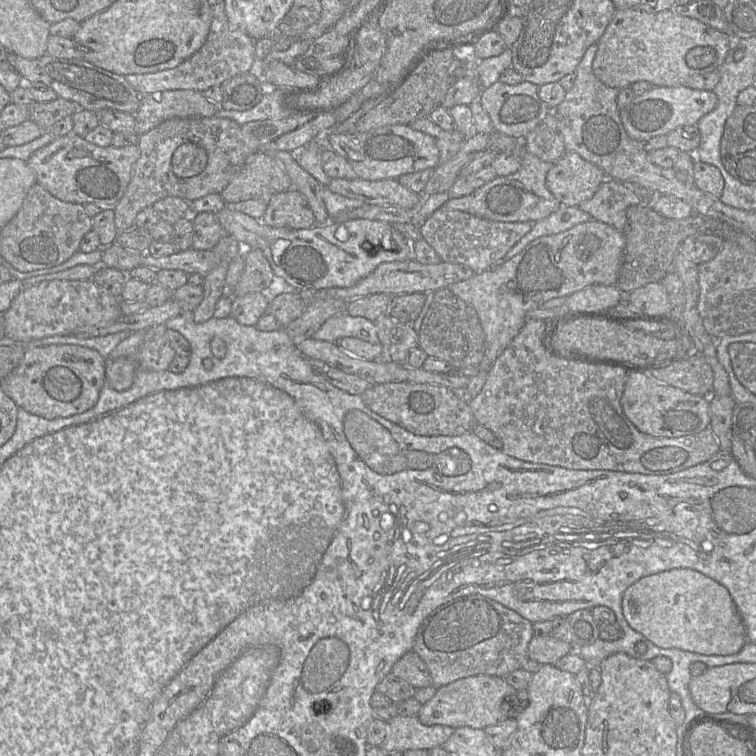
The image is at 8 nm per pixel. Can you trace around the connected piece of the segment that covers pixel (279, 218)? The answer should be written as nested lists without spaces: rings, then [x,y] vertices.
[[[298,190],[273,194],[261,222],[270,227],[290,229],[312,228],[315,225],[313,212]]]

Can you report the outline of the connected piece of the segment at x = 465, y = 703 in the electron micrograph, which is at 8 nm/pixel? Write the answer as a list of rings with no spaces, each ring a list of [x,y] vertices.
[[[476,675],[458,679],[438,688],[436,694],[421,706],[418,718],[424,725],[445,725],[454,729],[485,729],[510,719],[507,718],[507,713],[511,708],[505,697],[516,692],[517,690],[508,684],[504,677]]]

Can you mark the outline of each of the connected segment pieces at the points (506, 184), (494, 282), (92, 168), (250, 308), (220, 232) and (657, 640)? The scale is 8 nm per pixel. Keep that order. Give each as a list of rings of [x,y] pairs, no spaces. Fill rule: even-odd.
[[[493,131],[489,135],[487,150],[520,158],[520,169],[510,175],[497,176],[468,195],[447,200],[441,209],[460,210],[480,218],[500,222],[537,222],[561,207],[560,202],[546,187],[546,176],[552,164],[528,152],[523,139],[515,139]]]
[[[590,219],[564,232],[536,238],[510,260],[452,284],[450,291],[475,309],[485,335],[485,351],[479,373],[470,377],[467,385],[471,397],[481,392],[489,370],[523,328],[529,311],[548,300],[568,297],[591,285],[616,285],[625,246],[622,232]]]
[[[75,134],[58,136],[36,150],[27,164],[36,175],[36,182],[59,200],[95,204],[101,209],[113,208],[131,180],[132,168],[140,156],[137,145],[100,147]]]
[[[252,292],[232,297],[230,316],[246,326],[255,326],[259,318],[266,312],[270,302],[267,292]]]
[[[200,212],[192,214],[191,219],[193,249],[211,250],[223,236],[228,235],[220,224],[217,213]]]
[[[677,568],[642,577],[624,592],[622,613],[632,629],[660,648],[676,648],[703,655],[732,655],[747,642],[746,629],[728,590],[704,574]]]

